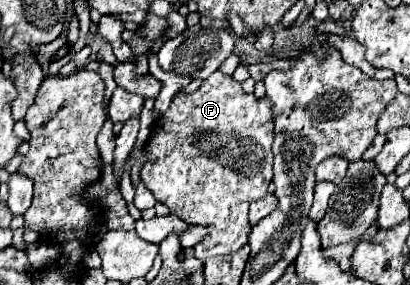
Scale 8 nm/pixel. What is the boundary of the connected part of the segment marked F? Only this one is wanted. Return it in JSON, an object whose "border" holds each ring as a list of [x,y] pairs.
{"border":[[[216,71],[208,79],[204,79],[198,91],[176,95],[166,113],[152,121],[150,137],[144,145],[146,159],[140,169],[140,179],[156,197],[156,201],[164,203],[172,215],[190,225],[204,225],[210,229],[208,235],[194,247],[194,255],[201,261],[216,255],[236,253],[236,249],[242,249],[248,243],[248,235],[252,229],[248,221],[250,201],[266,197],[268,185],[274,175],[272,141],[274,113],[270,99],[246,95],[242,83],[236,83],[232,75],[226,75],[222,71]]]}

